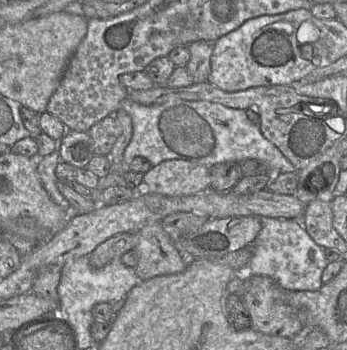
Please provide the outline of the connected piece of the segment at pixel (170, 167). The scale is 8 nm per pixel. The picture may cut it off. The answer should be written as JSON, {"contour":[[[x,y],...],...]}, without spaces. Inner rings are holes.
{"contour":[[[167,160],[144,173],[139,193],[188,196],[210,188],[209,167],[187,160]]]}

